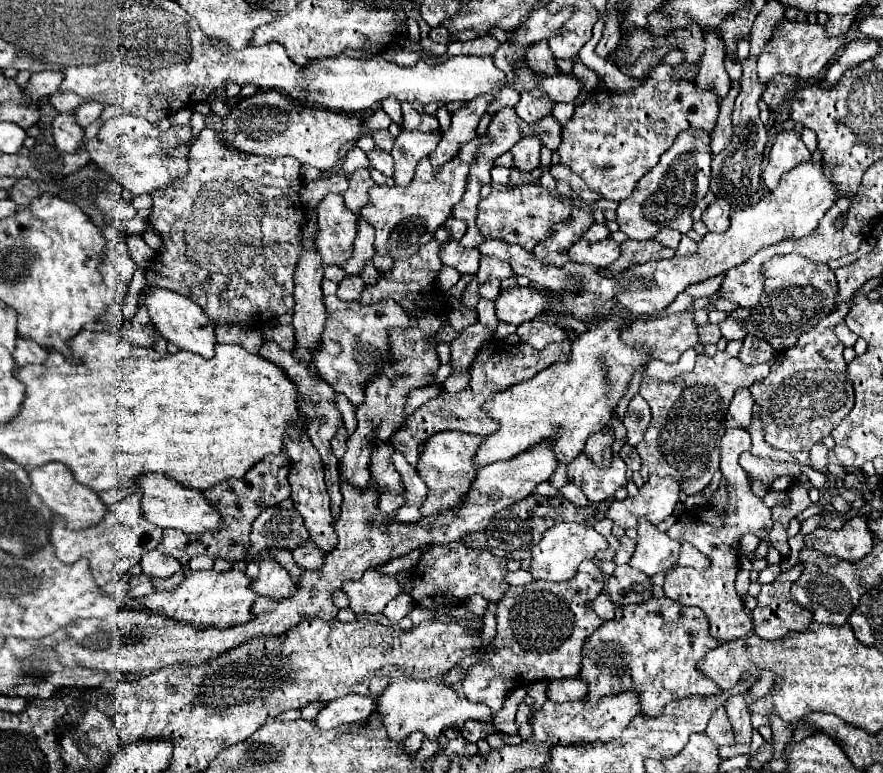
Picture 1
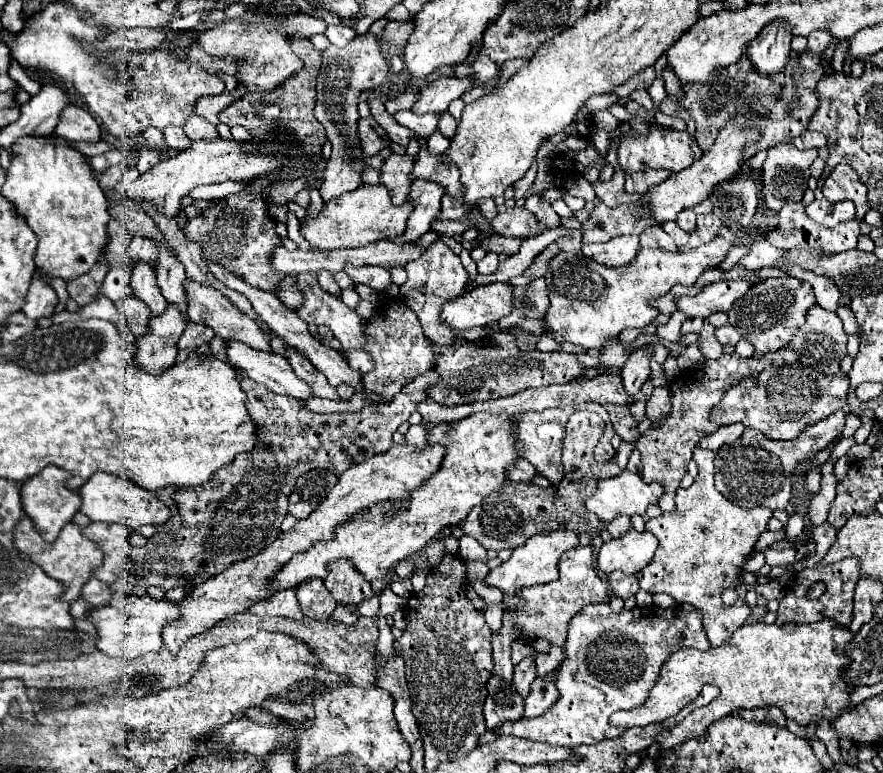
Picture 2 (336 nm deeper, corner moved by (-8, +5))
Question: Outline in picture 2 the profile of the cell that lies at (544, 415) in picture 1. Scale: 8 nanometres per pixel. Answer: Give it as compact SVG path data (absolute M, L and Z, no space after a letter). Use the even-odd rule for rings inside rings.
M486 412L434 426L426 440L428 446L444 446L438 472L432 474L418 490L412 490L406 502L394 502L394 506L370 506L370 510L354 514L346 526L338 526L334 540L316 542L310 550L294 554L294 558L290 558L290 562L286 562L286 566L274 576L274 590L298 588L302 582L312 578L324 580L328 564L340 558L352 562L368 582L382 580L392 566L430 544L440 530L460 524L476 504L480 504L490 492L504 486L504 468L518 458L512 430L514 426L510 424L510 416L494 416Z

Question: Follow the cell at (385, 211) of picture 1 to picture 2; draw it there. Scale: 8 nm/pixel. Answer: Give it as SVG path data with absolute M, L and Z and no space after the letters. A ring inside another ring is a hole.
M364 186L354 192L346 192L332 198L314 216L306 216L300 226L300 234L318 250L338 250L338 248L358 248L378 242L382 238L394 238L404 232L406 220L412 214L410 204L394 206L386 186Z

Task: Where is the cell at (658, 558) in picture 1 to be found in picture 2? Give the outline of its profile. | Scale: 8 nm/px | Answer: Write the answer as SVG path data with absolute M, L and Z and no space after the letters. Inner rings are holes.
M630 528L622 538L612 538L604 542L598 552L598 570L602 574L610 574L614 570L632 576L642 570L642 566L650 564L658 542L650 532L638 532Z

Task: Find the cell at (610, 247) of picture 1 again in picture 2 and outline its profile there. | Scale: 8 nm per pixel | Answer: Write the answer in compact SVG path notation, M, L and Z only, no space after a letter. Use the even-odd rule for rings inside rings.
M618 236L606 244L582 246L582 252L586 258L590 258L602 266L608 266L608 268L626 266L636 256L638 250L640 250L638 236Z

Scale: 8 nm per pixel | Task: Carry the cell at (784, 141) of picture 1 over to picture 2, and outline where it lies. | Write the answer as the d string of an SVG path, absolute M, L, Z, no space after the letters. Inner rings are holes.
M776 144L768 148L766 160L760 172L762 178L762 200L766 208L780 210L786 202L800 202L804 192L808 190L808 178L810 178L810 164L818 158L818 152L814 148L810 150L798 150L794 144Z

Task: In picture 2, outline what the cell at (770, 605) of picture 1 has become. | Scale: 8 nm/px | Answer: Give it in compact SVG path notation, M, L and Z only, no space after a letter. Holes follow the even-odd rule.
M846 558L846 560L840 560L836 564L828 564L828 566L818 564L814 568L804 568L802 572L796 574L796 584L786 588L784 598L780 600L776 624L782 626L782 624L788 624L788 622L796 622L796 624L800 624L800 622L820 622L824 618L830 618L838 626L848 628L850 618L852 618L852 598L854 598L854 588L856 588L858 578L860 578L858 558ZM814 582L824 582L826 592L820 598L810 600L806 594L808 594L808 590Z

